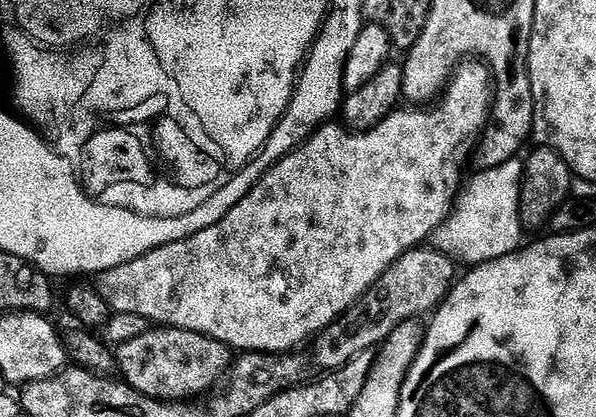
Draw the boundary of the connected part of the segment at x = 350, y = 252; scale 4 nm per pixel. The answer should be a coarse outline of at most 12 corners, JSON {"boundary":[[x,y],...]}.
{"boundary":[[491,116],[322,123],[220,221],[100,273],[117,314],[292,353],[422,245]]}

